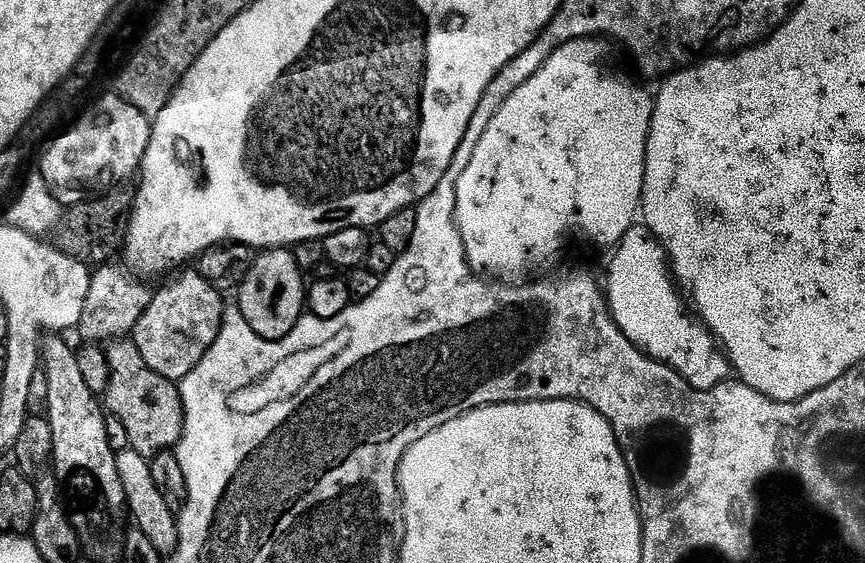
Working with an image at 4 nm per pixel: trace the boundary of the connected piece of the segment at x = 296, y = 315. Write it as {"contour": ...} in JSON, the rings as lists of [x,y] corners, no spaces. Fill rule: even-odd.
{"contour":[[[269,248],[261,251],[257,260],[251,261],[244,283],[238,289],[239,315],[245,316],[248,325],[259,336],[268,340],[280,340],[289,336],[294,326],[306,312],[306,282],[300,273],[300,264],[291,256],[288,248]]]}

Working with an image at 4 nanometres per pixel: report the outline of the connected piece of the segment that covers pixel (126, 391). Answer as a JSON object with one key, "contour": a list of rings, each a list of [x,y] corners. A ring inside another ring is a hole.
{"contour":[[[113,339],[108,346],[108,389],[104,396],[102,392],[103,407],[120,419],[132,443],[129,445],[135,451],[153,454],[163,448],[175,449],[180,435],[184,433],[184,407],[179,387],[146,366],[135,339]]]}

